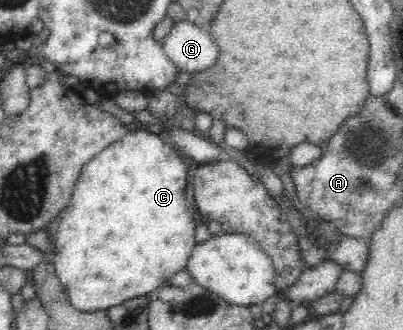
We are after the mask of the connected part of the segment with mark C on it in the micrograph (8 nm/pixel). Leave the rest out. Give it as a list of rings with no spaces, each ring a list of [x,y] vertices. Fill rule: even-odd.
[[[130,127],[124,136],[109,144],[102,152],[99,152],[82,167],[78,182],[74,187],[73,196],[61,212],[60,224],[55,234],[55,242],[51,253],[51,260],[55,267],[55,273],[59,278],[62,288],[69,296],[69,301],[74,308],[81,311],[106,310],[111,306],[120,304],[123,300],[134,298],[134,296],[147,295],[156,287],[162,286],[166,280],[174,276],[175,272],[185,268],[188,255],[197,243],[195,237],[195,223],[188,209],[188,196],[186,196],[186,184],[188,184],[189,170],[184,163],[184,159],[178,150],[170,143],[164,142],[162,138],[153,133],[148,133],[145,129]]]

